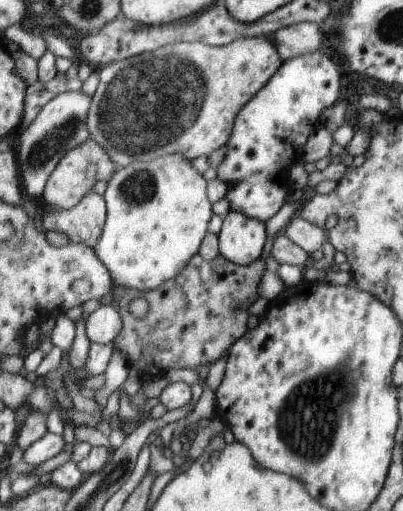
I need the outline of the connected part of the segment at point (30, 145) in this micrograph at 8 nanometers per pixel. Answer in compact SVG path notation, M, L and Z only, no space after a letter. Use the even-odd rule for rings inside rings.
M84 88L78 92L62 92L40 110L26 130L20 132L17 164L23 190L33 199L43 194L50 174L66 153L91 138L85 118L88 118L92 97L86 94Z

